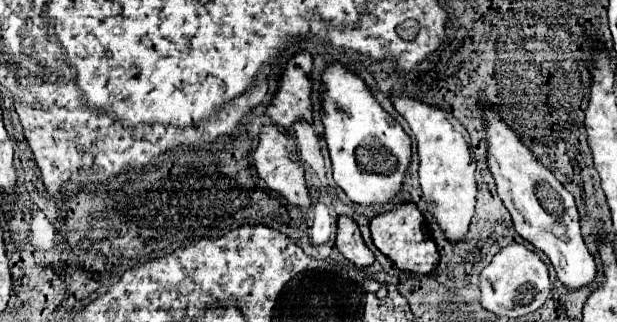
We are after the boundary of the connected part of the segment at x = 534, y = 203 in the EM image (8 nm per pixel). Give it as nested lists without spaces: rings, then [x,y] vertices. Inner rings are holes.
[[[478,101],[478,107],[482,111],[482,121],[486,127],[488,169],[496,181],[498,197],[512,215],[516,233],[548,255],[558,279],[564,285],[568,285],[570,289],[588,285],[596,279],[596,265],[580,233],[574,197],[536,159],[536,155],[528,147],[524,147],[520,137],[504,123],[500,111],[494,105]]]

